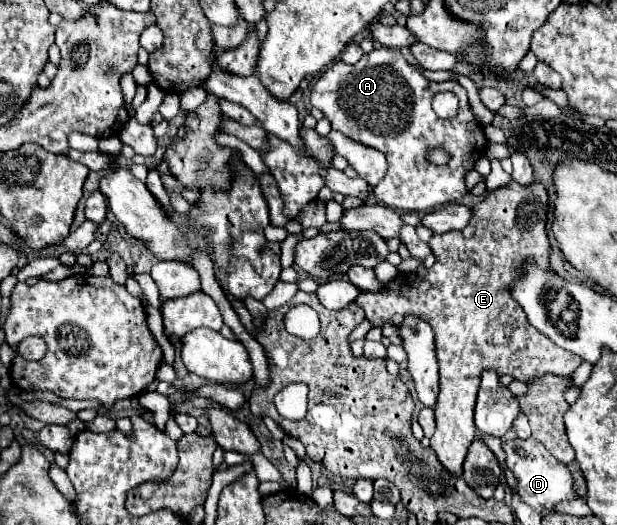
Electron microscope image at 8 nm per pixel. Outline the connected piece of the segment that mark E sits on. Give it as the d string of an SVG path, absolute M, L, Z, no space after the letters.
M511 181L471 207L473 217L465 229L431 237L431 253L437 261L425 279L415 273L399 273L381 291L361 293L355 301L375 327L381 327L385 321L399 325L411 313L433 327L441 389L435 405L437 429L431 437L431 449L453 473L461 473L467 449L477 435L473 407L481 371L493 369L499 375L527 381L545 373L571 375L583 361L531 327L523 307L511 299L515 265L535 259L543 271L551 271L551 243L545 229L547 209L549 197L541 183L523 187Z

